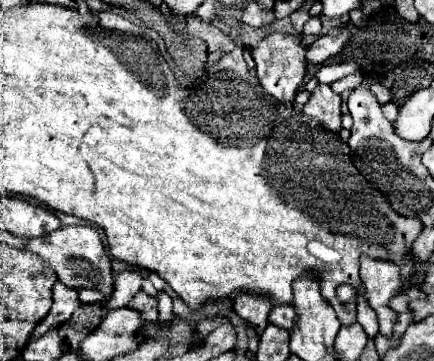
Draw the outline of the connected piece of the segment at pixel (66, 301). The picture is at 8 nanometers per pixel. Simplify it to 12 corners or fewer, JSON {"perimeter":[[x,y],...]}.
{"perimeter":[[54,284],[54,304],[32,330],[40,338],[60,328],[80,306],[78,292]]}

